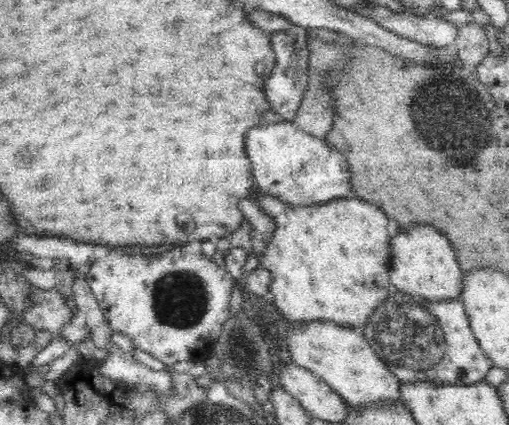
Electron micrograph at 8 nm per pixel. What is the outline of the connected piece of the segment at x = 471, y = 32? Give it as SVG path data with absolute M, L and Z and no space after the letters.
M468 24L460 27L455 46L458 49L458 56L461 58L461 62L467 69L476 70L490 56L488 38L485 30L478 24Z

